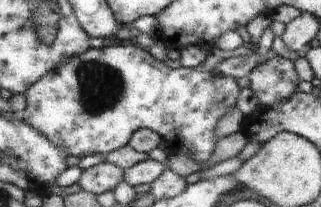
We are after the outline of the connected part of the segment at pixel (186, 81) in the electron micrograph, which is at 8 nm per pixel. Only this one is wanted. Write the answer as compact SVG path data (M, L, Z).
M106 45L101 48L88 48L86 52L79 56L60 60L59 64L56 64L55 68L52 68L51 72L48 72L43 79L40 79L36 84L32 84L30 89L24 92L27 104L21 112L16 113L16 117L19 120L24 120L40 133L43 133L56 147L64 150L67 155L74 155L74 157L82 158L83 156L94 156L96 154L105 156L108 152L114 152L117 149L123 148L126 144L130 144L132 135L140 128L148 128L155 131L163 140L168 141L170 145L176 146L176 151L183 151L190 159L194 159L194 161L202 165L210 159L210 153L214 151L214 129L216 129L216 123L220 121L220 117L230 107L236 105L238 91L241 90L238 89L236 80L232 79L231 76L225 76L215 71L204 72L184 66L170 69L168 65L164 65L158 59L154 59L148 51L144 51L144 49L140 49L136 45Z

